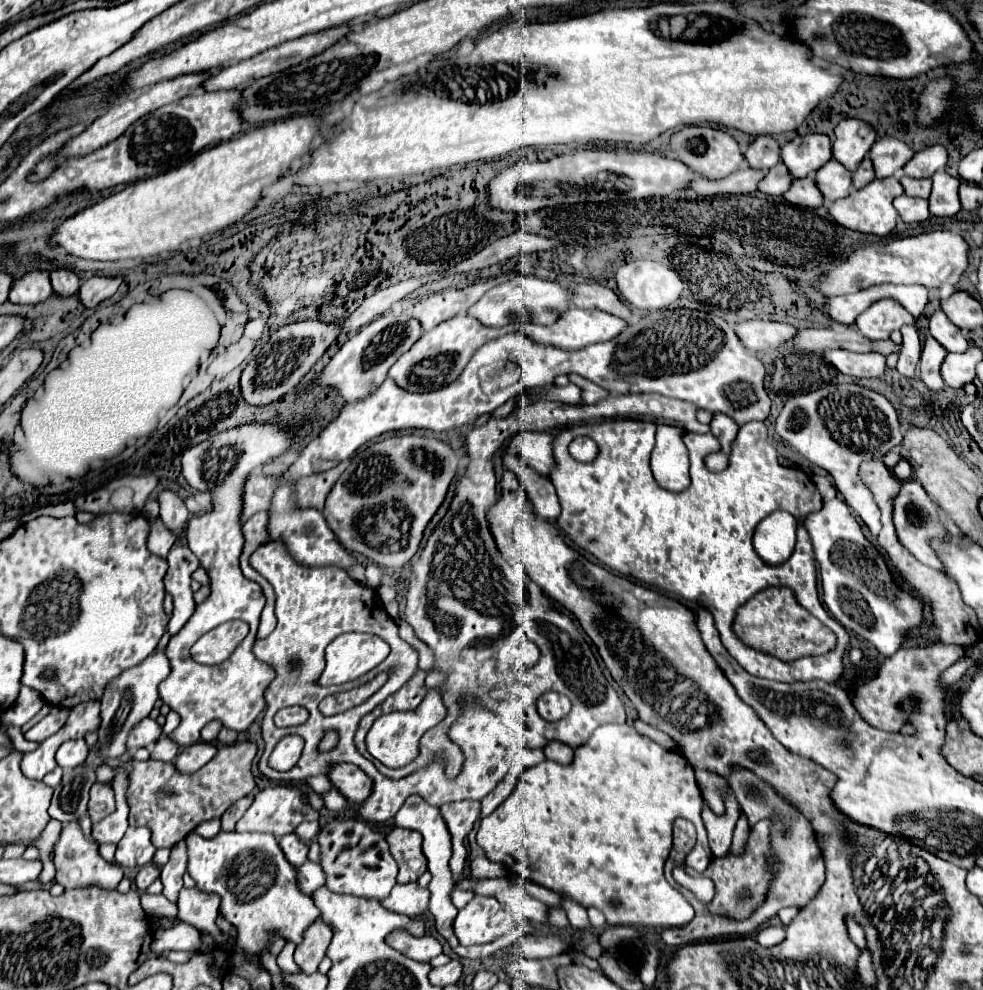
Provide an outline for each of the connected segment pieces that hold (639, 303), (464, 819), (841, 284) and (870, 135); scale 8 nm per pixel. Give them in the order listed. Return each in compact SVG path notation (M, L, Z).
M631 261L615 273L619 293L637 309L667 309L681 297L683 279L655 261Z
M453 801L453 803L443 805L439 811L452 837L453 855L449 866L452 873L457 876L464 870L467 856L463 841L473 829L473 825L479 821L481 801Z
M931 231L923 235L903 237L889 241L887 245L867 245L855 249L843 261L829 267L815 283L813 289L823 297L837 297L847 293L857 293L871 285L881 283L903 283L903 285L923 285L927 289L941 287L943 283L955 285L963 271L967 269L967 243L961 235L951 231Z
M843 119L835 127L833 155L849 171L853 171L861 163L861 159L867 155L875 139L877 139L877 133L869 123L859 119Z

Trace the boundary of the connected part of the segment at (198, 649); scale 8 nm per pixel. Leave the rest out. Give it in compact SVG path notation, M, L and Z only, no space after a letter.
M229 621L211 629L191 647L191 657L203 665L223 663L236 648L236 633L245 633L245 629L249 627L243 621Z

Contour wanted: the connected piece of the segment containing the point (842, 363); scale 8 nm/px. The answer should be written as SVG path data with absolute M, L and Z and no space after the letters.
M825 351L829 363L851 377L881 377L885 371L885 357L881 353L853 353L853 351Z

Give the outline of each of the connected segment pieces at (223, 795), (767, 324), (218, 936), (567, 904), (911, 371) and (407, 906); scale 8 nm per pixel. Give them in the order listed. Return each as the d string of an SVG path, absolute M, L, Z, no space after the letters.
M241 741L219 749L217 755L195 773L179 773L175 763L163 763L153 759L123 765L129 771L129 825L149 827L153 831L155 847L173 847L173 843L185 839L195 825L207 819L219 819L225 809L233 805L233 801L249 795L255 789L255 755L257 743Z
M753 319L753 321L743 321L735 325L735 333L749 351L757 353L757 351L785 347L785 343L793 339L793 333L797 333L797 329L787 323Z
M181 889L177 897L177 915L181 921L191 923L193 927L209 935L217 944L227 942L233 952L239 952L236 936L226 935L215 925L219 913L219 897L215 893L205 893L201 889Z
M563 899L563 907L565 907L565 911L567 911L567 917L569 917L569 923L571 923L573 929L589 931L587 911L581 909L581 905L573 905L573 901L565 901L565 899Z
M903 325L903 343L901 343L901 353L897 361L897 371L903 377L917 377L917 363L919 363L919 351L921 351L921 341L917 335L915 325Z
M403 883L395 885L387 899L381 901L381 905L389 911L417 917L429 907L429 889L419 887L417 883Z

